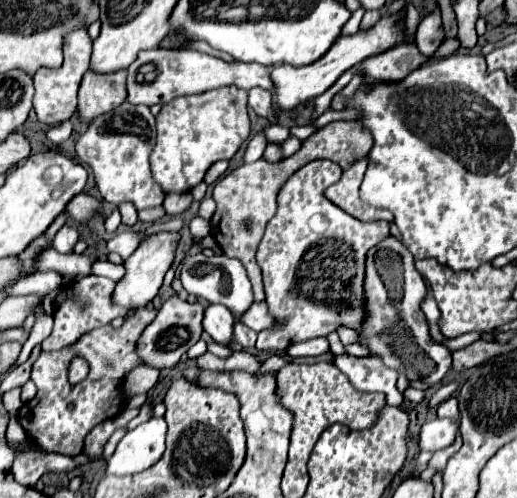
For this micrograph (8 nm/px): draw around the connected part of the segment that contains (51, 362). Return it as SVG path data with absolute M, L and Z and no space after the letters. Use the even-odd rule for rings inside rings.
M144 307L132 313L120 329L112 329L110 325L104 325L92 329L90 333L80 337L74 345L62 351L52 351L52 353L44 351L32 365L32 381L37 387L37 394L30 403L26 403L19 410L19 422L24 427L28 439L42 445L42 449L46 451L56 451L62 455L82 453L84 437L90 433L90 429L118 415L118 411L124 407L120 381L132 367L138 365L134 353L136 339L154 317L156 317L156 309ZM74 353L86 355L90 363L90 373L84 381L70 385L68 367L70 367L70 357L74 357ZM69 404L74 408L70 410Z

